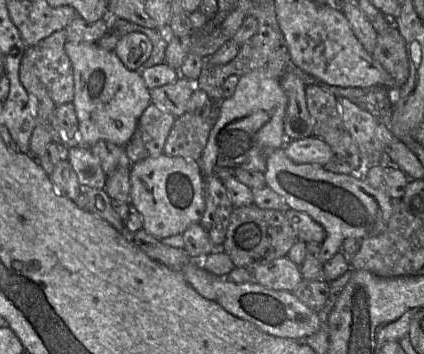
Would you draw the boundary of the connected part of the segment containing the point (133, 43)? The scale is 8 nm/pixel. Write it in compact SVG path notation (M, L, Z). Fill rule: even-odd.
M131 32L119 39L114 53L127 69L140 72L152 53L152 43L145 34Z

